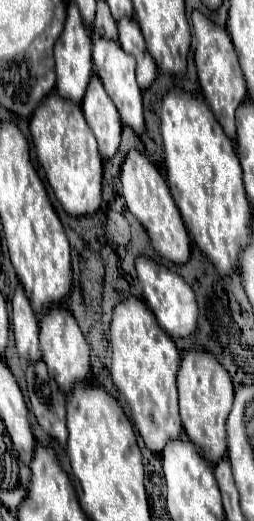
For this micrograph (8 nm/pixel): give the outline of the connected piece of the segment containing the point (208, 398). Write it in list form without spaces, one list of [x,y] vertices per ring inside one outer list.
[[[190,350],[182,358],[178,370],[180,392],[180,416],[188,438],[198,446],[210,464],[220,462],[226,456],[226,418],[234,402],[234,386],[226,368],[208,350]]]

